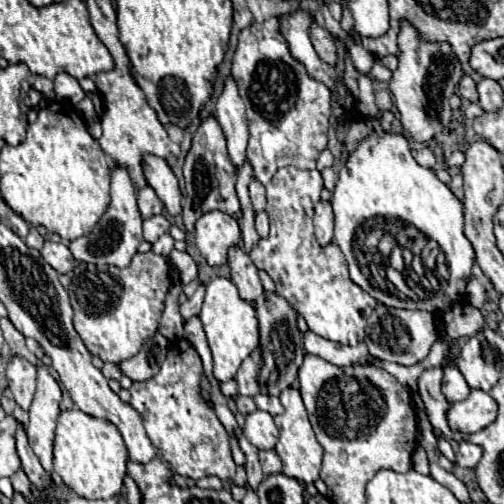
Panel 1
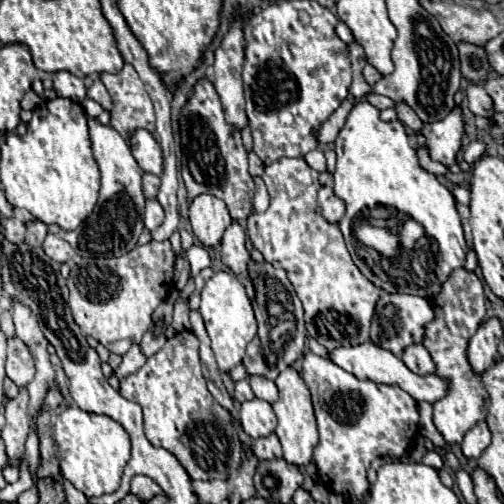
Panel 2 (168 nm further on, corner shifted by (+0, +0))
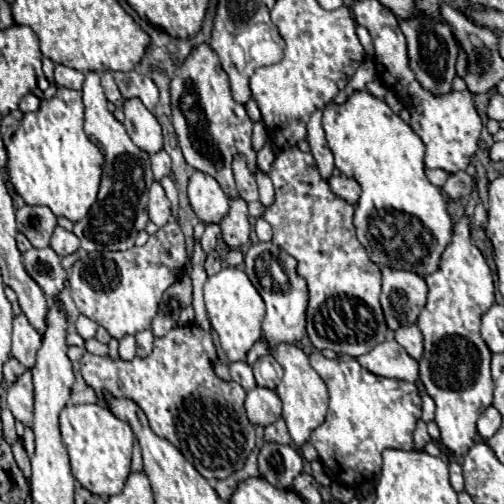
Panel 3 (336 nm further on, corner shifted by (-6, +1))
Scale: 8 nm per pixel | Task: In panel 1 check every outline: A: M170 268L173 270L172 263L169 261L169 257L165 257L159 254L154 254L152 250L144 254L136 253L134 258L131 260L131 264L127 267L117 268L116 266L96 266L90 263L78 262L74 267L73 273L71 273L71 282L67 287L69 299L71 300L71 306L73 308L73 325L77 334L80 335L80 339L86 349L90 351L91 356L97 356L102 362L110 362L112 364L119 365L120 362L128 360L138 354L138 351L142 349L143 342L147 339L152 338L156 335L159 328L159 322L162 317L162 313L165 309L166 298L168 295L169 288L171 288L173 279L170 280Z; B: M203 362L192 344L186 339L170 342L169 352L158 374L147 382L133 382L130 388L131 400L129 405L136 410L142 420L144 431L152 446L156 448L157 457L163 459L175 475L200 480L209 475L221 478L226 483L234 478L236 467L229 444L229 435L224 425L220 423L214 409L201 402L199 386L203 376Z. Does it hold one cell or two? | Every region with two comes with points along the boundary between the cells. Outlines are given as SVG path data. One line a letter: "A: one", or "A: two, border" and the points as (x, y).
A: one
B: one

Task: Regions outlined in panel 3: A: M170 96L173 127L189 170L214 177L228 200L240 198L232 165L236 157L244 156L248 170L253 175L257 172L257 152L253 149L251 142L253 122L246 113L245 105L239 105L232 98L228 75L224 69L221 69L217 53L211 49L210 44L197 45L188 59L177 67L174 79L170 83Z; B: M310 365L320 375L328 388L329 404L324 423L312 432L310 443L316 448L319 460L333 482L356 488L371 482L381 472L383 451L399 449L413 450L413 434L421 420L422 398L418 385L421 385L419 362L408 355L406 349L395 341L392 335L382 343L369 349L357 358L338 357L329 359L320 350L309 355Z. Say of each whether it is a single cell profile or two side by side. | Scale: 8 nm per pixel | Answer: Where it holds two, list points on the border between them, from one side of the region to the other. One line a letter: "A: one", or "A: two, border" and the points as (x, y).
A: one
B: two, border (357, 358), (365, 368), (376, 375), (404, 380), (417, 385)

